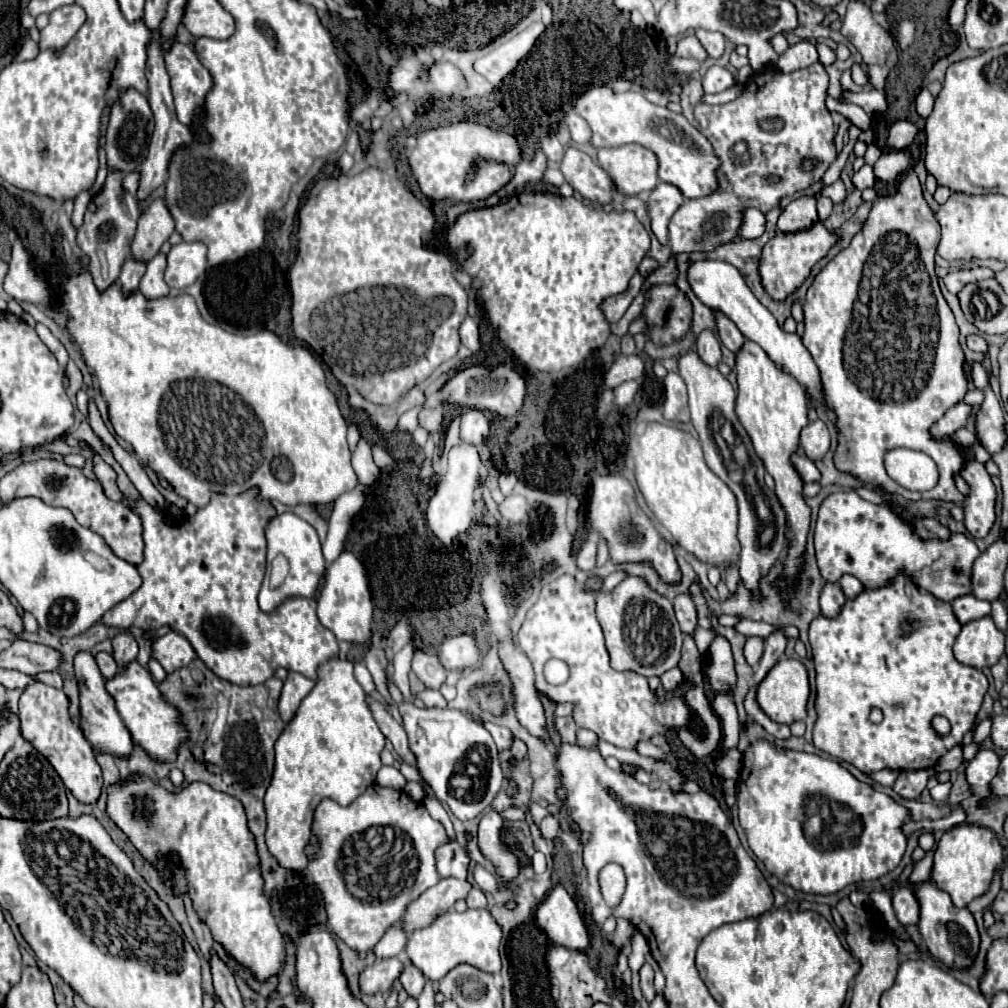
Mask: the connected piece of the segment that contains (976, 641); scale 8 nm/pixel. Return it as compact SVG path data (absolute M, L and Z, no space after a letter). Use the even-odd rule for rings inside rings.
M991 616L963 624L953 654L961 664L985 668L999 662L1005 652L1005 632L999 630Z

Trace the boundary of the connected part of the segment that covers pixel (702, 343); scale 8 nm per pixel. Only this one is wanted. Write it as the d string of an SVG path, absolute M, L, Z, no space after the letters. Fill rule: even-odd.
M703 330L697 338L697 352L701 360L709 366L717 366L721 362L721 346L713 330Z

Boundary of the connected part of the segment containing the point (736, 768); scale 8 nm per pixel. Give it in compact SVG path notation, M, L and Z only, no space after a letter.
M727 750L717 762L717 774L721 778L739 778L741 772L741 752L739 750Z

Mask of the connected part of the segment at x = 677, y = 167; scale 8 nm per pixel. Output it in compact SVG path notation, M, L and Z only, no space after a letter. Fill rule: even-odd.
M609 84L591 86L573 102L575 112L585 118L591 126L591 144L595 148L613 148L623 142L637 142L653 150L659 158L659 178L677 186L683 196L699 198L717 188L713 170L719 166L719 160L713 154L709 140L695 130L683 114L675 114L669 108L651 104L645 96L637 92L613 92ZM695 144L697 148L693 148Z

